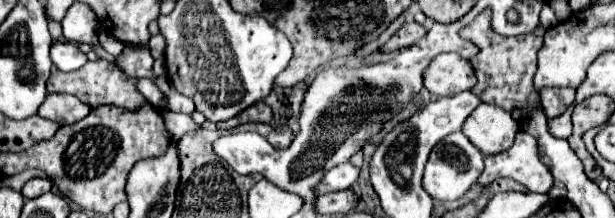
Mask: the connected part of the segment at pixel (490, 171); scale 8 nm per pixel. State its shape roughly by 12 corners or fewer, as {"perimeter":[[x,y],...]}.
{"perimeter":[[518,131],[508,151],[484,157],[478,185],[512,177],[548,193],[554,177],[536,139]]}

